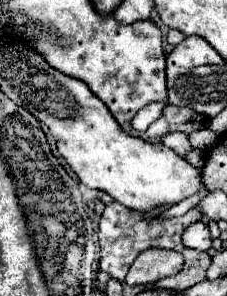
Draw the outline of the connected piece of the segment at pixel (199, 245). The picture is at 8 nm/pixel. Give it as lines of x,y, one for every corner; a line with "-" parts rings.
201,221
193,223
181,237
183,247
191,247
191,249
199,249
199,251
209,251
211,247
211,233
209,227

